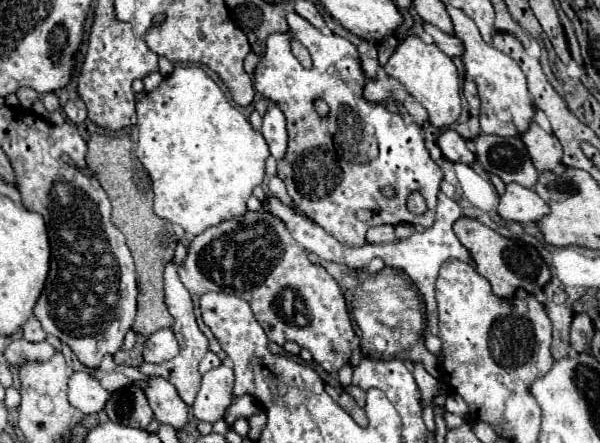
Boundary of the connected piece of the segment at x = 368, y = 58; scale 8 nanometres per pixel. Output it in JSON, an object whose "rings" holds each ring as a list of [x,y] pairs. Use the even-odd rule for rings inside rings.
{"rings":[[[364,43],[360,47],[360,65],[364,69],[364,75],[368,79],[374,79],[376,77],[376,71],[378,71],[378,59],[376,59],[376,51],[372,45]]]}

